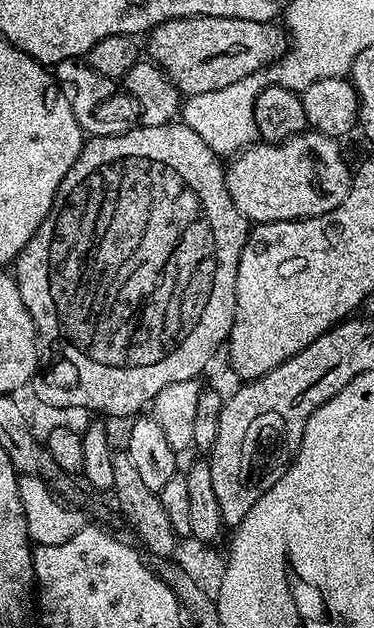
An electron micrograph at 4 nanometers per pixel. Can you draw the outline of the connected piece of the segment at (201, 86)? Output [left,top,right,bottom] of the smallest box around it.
[145,17,289,97]

